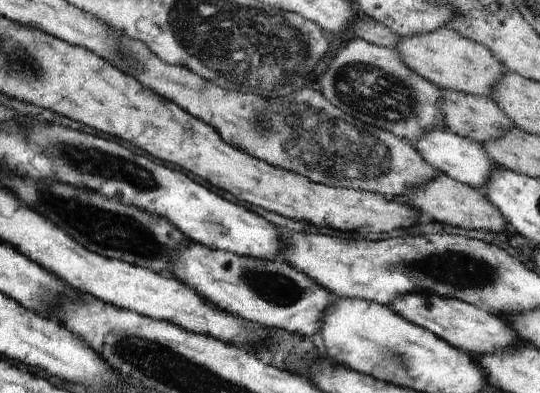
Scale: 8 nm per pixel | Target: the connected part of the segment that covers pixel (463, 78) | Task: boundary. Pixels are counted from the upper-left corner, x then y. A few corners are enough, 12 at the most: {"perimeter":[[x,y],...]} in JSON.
{"perimeter":[[446,26],[398,37],[404,65],[441,90],[493,99],[504,67]]}

